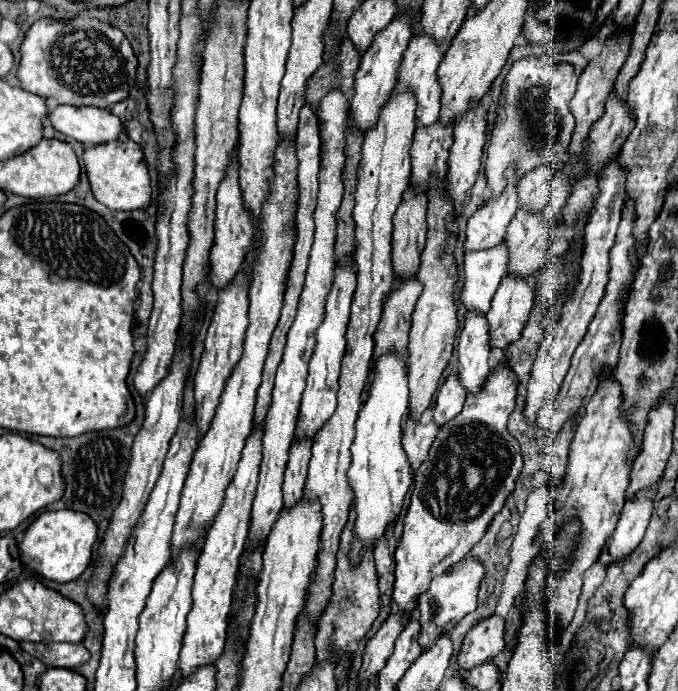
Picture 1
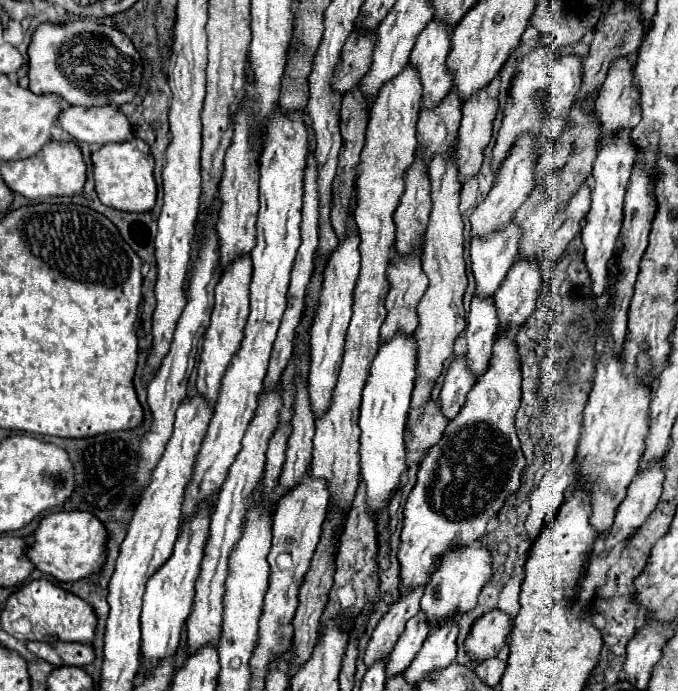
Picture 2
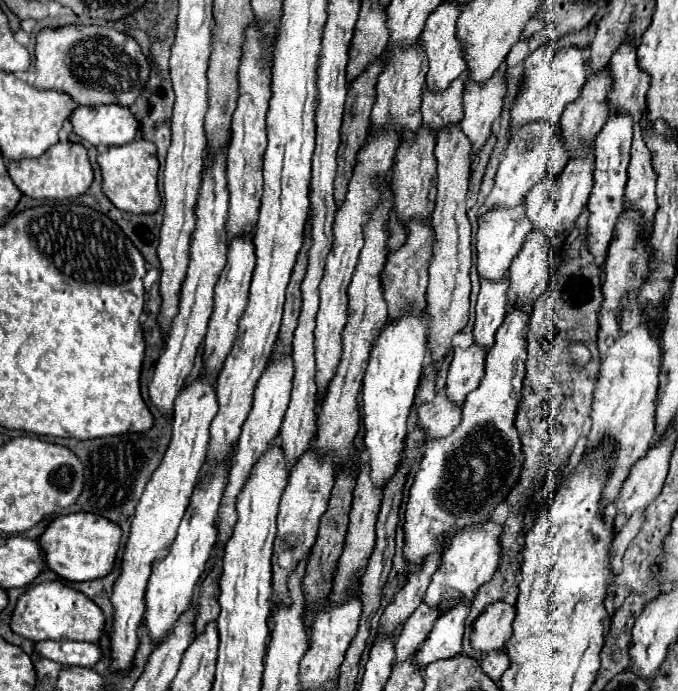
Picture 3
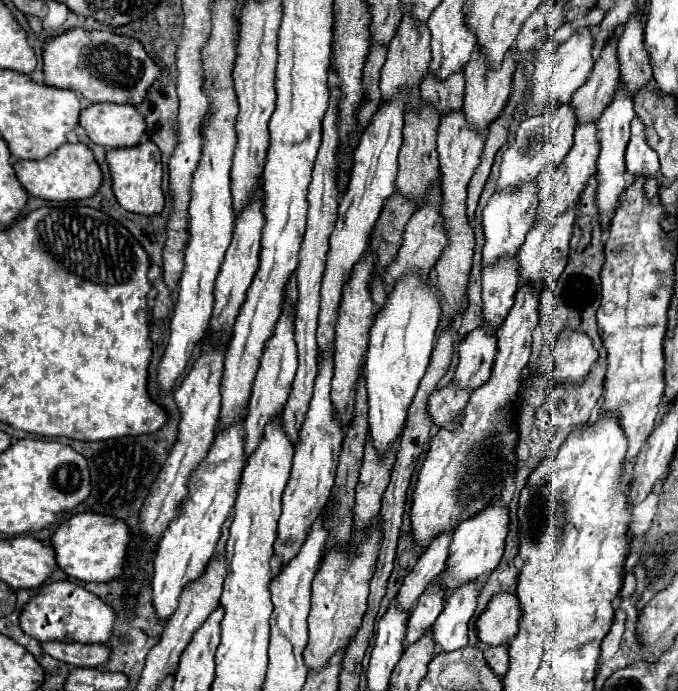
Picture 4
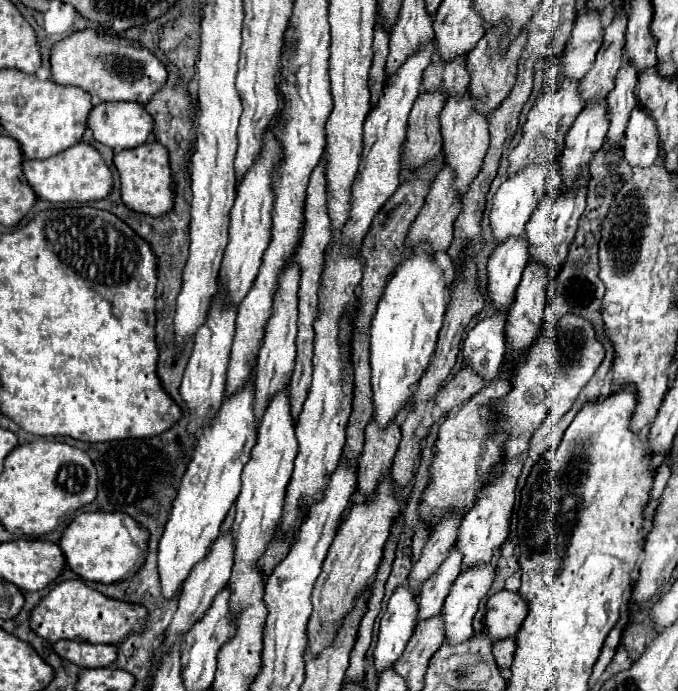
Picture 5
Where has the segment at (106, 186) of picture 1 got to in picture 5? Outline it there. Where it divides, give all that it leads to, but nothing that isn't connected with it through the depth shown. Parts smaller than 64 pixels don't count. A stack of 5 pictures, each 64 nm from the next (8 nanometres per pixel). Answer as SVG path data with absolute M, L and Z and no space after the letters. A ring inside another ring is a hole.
M150 140L138 148L122 150L114 156L114 164L120 172L122 180L122 200L128 208L150 214L150 216L164 216L174 208L174 188L172 188L172 170L168 150L158 142Z

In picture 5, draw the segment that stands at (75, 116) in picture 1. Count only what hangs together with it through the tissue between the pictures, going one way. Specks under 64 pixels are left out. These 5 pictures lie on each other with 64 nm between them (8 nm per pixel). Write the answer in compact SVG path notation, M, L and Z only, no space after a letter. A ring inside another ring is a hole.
M100 102L90 112L90 128L94 138L114 152L138 148L154 132L154 118L144 104L136 102Z

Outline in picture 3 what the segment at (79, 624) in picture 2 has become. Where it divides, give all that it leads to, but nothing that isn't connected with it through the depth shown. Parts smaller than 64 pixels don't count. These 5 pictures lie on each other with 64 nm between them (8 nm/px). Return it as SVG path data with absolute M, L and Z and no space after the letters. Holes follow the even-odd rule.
M42 582L32 586L20 596L12 614L12 630L28 640L78 640L78 642L100 642L104 634L104 612L80 590L64 582Z

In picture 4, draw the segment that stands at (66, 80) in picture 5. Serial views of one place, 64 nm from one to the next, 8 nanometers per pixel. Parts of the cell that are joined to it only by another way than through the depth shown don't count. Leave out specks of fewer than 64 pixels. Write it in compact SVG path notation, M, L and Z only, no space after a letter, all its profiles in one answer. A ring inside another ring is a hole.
M74 28L68 30L56 38L52 38L44 46L44 82L56 88L68 88L80 94L82 98L88 98L92 102L116 102L116 104L140 104L144 102L148 90L162 74L160 66L146 54L144 46L128 36L118 36L114 32L106 30L82 30Z

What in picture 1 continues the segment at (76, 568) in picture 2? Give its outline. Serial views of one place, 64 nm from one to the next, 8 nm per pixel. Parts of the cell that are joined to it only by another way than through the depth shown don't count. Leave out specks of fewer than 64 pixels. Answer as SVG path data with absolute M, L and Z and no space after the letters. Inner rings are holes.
M56 510L40 514L26 530L22 542L18 542L24 566L32 568L36 574L54 582L76 580L92 562L92 550L98 542L96 522L76 510Z

